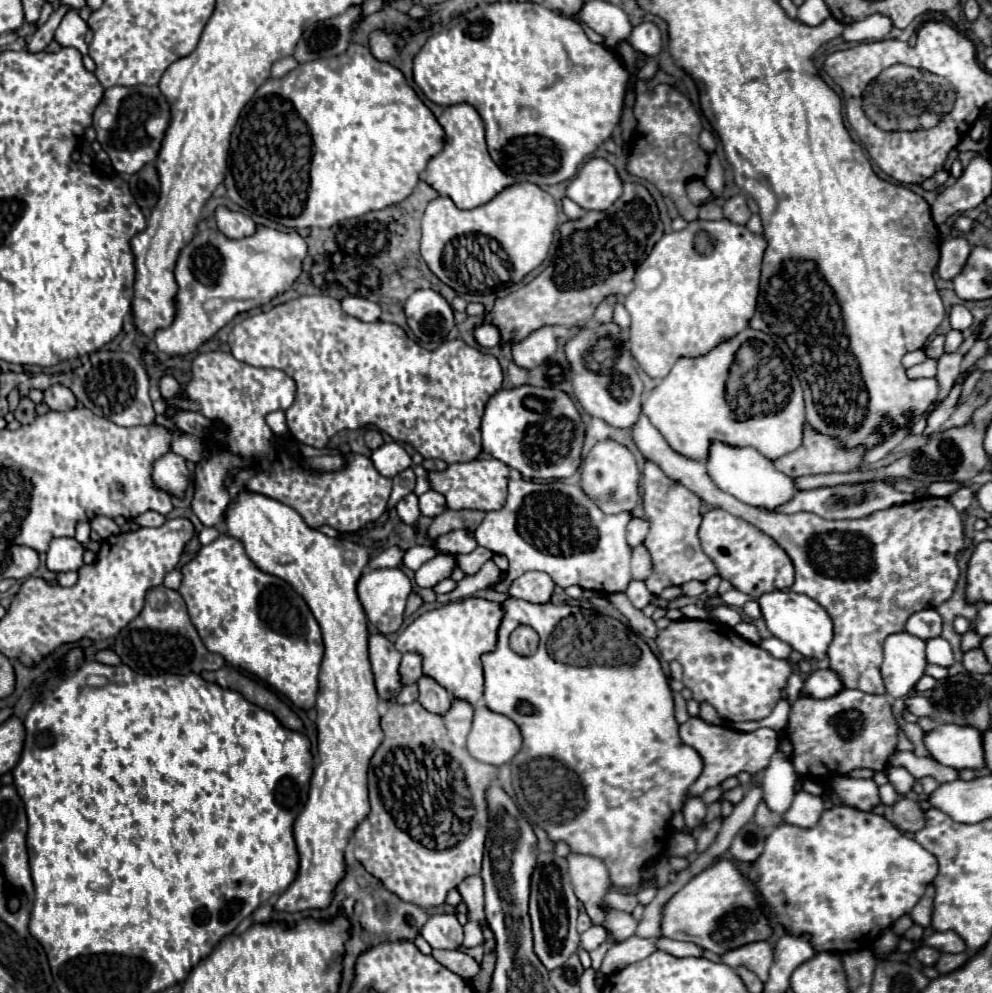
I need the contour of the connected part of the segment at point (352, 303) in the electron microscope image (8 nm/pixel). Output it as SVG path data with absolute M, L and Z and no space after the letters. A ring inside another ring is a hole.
M347 296L347 298L341 298L341 308L349 314L349 316L355 316L363 322L375 322L379 320L379 314L381 314L381 308L379 304L375 302L369 302L365 298L359 298L359 296Z

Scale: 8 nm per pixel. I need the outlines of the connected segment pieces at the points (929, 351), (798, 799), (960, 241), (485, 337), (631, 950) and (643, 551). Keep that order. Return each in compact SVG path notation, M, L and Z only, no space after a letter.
M935 336L931 344L923 348L925 358L939 358L943 354L943 342L945 342L945 336Z
M799 790L795 794L795 800L791 804L791 810L783 816L785 822L791 822L801 828L811 828L823 814L823 800L819 796L813 796L805 790Z
M951 236L941 244L941 256L937 272L941 278L951 280L959 274L971 254L971 246L963 236Z
M491 324L477 328L473 332L473 336L475 336L475 342L479 346L483 346L483 348L493 348L493 346L499 344L499 330L495 326L491 326Z
M631 936L623 942L613 942L601 962L601 970L609 976L609 974L623 970L625 966L629 966L637 960L647 958L649 954L653 954L657 950L657 940L659 940L657 936L653 936L653 938Z
M643 544L633 548L633 556L631 556L631 574L635 580L647 580L653 574L653 560L647 552L647 548Z

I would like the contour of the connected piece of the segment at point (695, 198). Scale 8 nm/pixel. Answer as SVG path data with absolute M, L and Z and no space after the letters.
M691 180L691 182L687 184L687 194L689 194L689 200L691 200L693 204L697 204L697 206L705 204L707 198L711 196L711 192L709 192L709 188L703 184L703 180Z

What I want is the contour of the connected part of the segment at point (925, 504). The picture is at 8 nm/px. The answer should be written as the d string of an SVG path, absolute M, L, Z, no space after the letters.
M641 416L631 432L643 456L657 462L671 480L681 482L711 506L751 522L789 554L797 572L791 590L819 602L833 620L829 670L841 678L845 688L885 694L879 674L885 638L901 632L911 614L949 600L959 580L957 554L965 540L955 506L947 498L927 496L857 520L825 520L811 512L775 514L723 494L707 478L705 462L675 452L647 416Z

